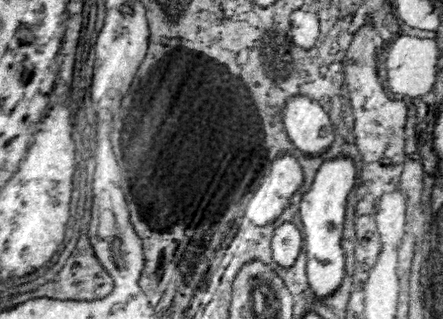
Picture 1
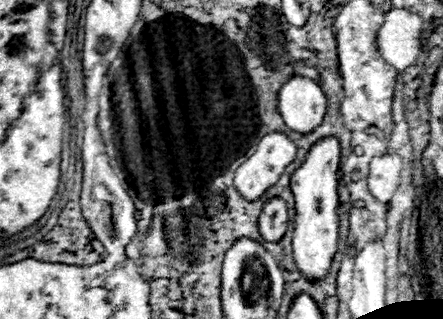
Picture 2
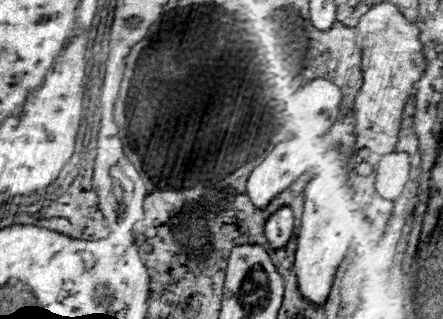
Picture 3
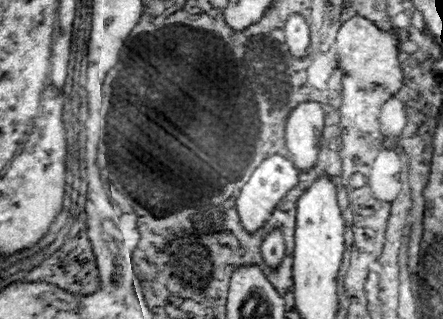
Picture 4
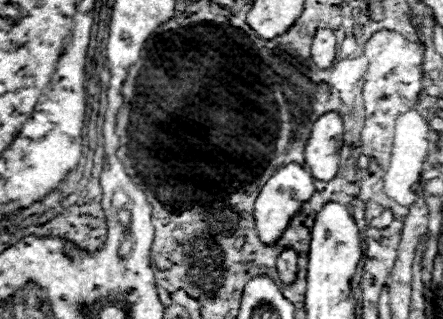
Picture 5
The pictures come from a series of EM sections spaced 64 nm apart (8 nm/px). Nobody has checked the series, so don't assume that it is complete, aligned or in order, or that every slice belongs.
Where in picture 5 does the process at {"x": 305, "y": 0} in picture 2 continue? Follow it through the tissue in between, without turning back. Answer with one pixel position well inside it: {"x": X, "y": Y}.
{"x": 324, "y": 49}

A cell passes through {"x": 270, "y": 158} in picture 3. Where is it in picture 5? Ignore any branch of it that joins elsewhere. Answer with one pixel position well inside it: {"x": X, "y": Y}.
{"x": 280, "y": 199}

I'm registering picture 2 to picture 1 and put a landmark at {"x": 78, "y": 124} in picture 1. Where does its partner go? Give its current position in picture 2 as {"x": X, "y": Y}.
{"x": 67, "y": 91}

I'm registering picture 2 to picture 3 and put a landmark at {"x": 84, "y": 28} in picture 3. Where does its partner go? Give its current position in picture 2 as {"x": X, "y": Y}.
{"x": 57, "y": 51}

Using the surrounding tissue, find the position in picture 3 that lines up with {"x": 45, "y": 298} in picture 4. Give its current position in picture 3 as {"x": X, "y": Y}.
{"x": 48, "y": 234}

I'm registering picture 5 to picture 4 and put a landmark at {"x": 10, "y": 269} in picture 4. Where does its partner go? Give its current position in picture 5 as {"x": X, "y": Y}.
{"x": 20, "y": 231}

